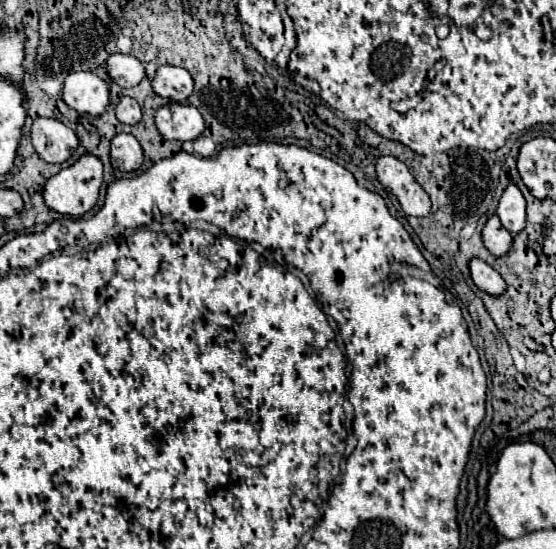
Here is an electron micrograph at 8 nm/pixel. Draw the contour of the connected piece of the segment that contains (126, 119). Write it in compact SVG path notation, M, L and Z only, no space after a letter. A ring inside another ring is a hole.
M121 98L115 106L115 114L123 124L137 124L141 120L141 108L133 98Z

